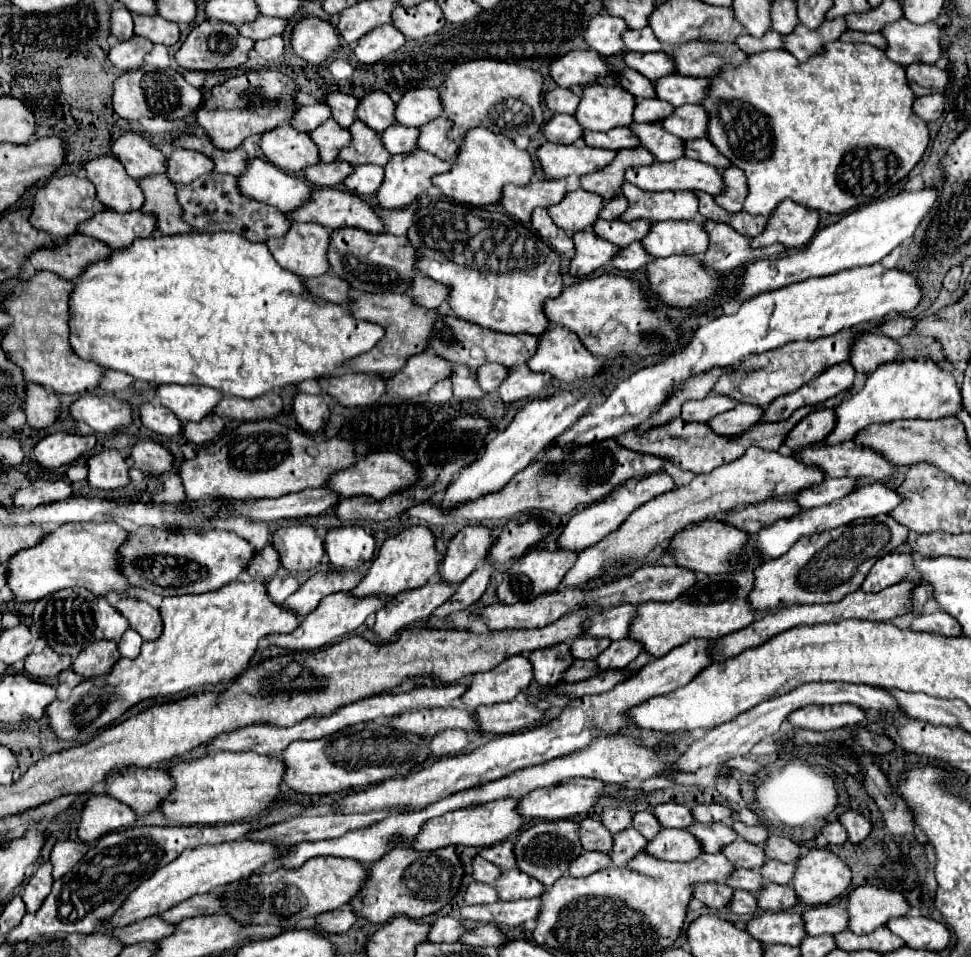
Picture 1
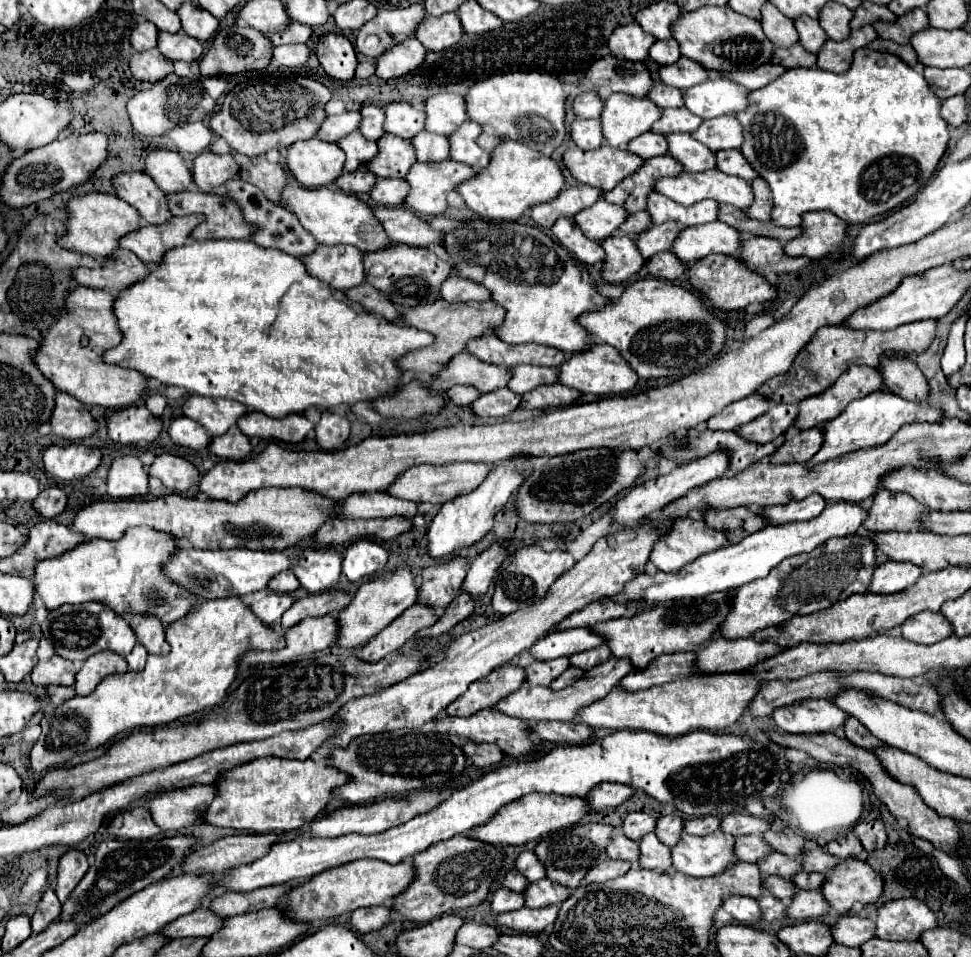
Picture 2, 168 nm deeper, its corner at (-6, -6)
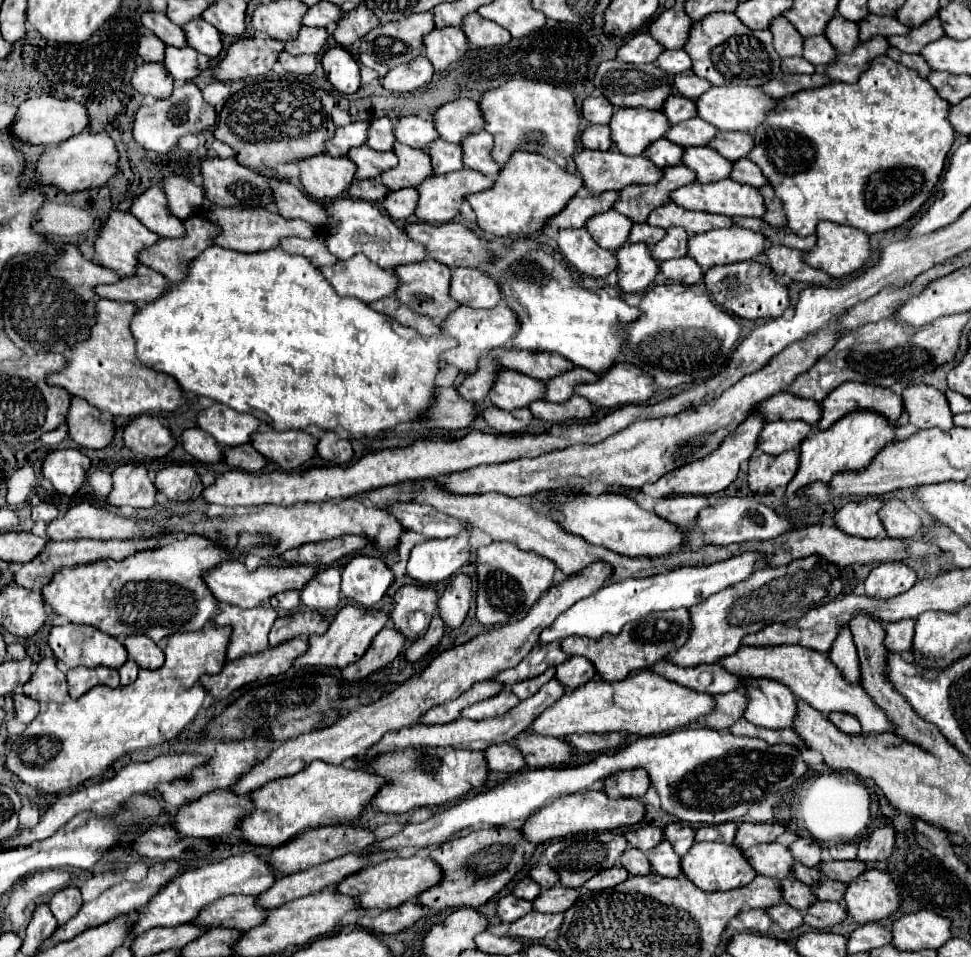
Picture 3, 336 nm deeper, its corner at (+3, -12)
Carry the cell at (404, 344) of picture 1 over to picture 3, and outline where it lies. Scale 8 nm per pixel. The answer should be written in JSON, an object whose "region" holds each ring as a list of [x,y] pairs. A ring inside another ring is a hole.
{"region":[[[502,300],[492,310],[476,310],[476,308],[460,306],[440,326],[442,326],[442,334],[458,340],[458,346],[454,350],[448,350],[442,354],[442,360],[458,366],[466,374],[472,374],[478,368],[478,358],[482,352],[506,346],[512,340],[512,336],[516,336],[516,332],[520,330],[520,320],[516,320],[516,314],[512,312],[512,308],[508,308],[508,304]]]}

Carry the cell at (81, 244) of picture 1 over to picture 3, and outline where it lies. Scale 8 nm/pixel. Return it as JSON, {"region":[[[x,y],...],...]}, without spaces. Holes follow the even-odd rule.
{"region":[[[138,266],[134,276],[120,278],[112,286],[98,286],[96,294],[100,298],[112,298],[118,302],[148,304],[152,300],[158,300],[168,288],[170,288],[168,280],[164,276],[160,276],[156,270]]]}

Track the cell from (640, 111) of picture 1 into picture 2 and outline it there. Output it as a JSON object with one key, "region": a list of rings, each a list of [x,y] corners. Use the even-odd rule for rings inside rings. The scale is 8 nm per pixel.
{"region":[[[669,108],[661,112],[661,120],[653,124],[653,132],[669,134],[669,132],[693,132],[701,124],[701,118],[691,114],[687,108]]]}

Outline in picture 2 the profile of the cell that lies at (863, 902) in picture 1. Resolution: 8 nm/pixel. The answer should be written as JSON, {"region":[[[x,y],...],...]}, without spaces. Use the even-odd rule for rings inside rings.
{"region":[[[899,898],[883,904],[875,918],[875,936],[883,940],[917,940],[921,932],[935,928],[935,914],[915,898]]]}

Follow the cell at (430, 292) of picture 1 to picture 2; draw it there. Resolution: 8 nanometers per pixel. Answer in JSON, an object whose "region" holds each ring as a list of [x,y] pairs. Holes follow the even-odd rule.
{"region":[[[449,276],[441,284],[441,298],[447,302],[471,302],[471,300],[491,300],[489,292],[481,284],[473,284],[471,280]]]}

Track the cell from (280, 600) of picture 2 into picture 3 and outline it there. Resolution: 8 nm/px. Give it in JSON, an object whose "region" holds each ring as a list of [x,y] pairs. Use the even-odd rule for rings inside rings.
{"region":[[[226,606],[216,618],[216,626],[230,626],[230,642],[226,648],[226,660],[238,660],[248,654],[260,654],[268,648],[268,632],[278,618],[272,606],[258,606],[258,608],[236,608]]]}

